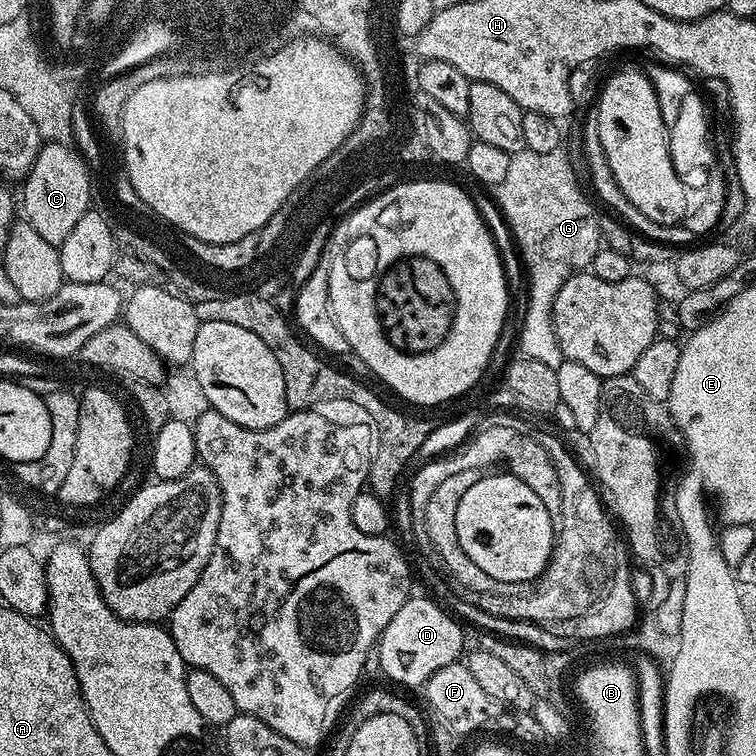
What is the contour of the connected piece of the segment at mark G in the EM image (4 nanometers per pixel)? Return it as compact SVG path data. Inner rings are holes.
M527 150L515 153L510 170L506 170L506 178L495 185L494 199L521 253L529 252L532 256L541 256L541 261L567 266L572 270L584 270L592 265L594 254L598 254L602 247L600 216L584 197L571 162L562 153L560 150L550 154L534 154Z

